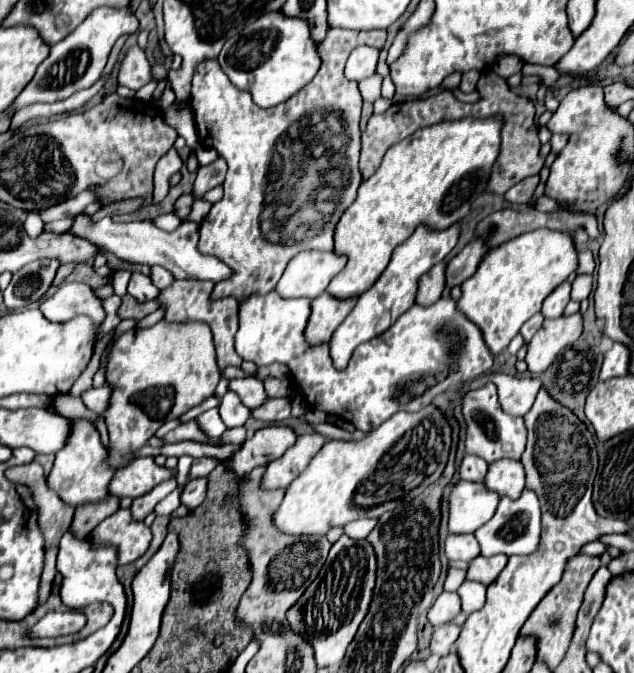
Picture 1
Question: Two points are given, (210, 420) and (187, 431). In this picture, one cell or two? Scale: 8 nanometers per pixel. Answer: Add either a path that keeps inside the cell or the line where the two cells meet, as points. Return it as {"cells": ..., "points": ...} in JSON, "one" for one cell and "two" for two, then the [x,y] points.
{"cells":"two","points":[[195,419],[195,421],[198,423],[198,426],[201,427],[201,429],[204,431],[205,435],[209,435],[209,437],[213,439],[220,439]]}

